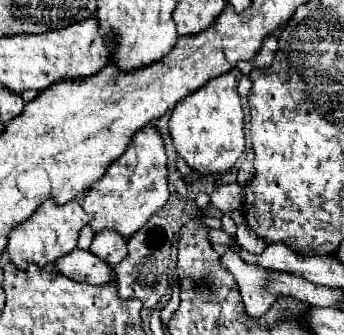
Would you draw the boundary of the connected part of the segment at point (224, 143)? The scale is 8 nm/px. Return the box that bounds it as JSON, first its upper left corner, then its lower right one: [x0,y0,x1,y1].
[168,68,246,174]

